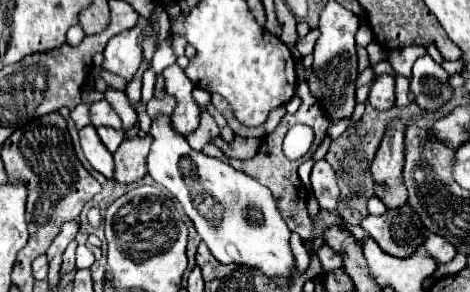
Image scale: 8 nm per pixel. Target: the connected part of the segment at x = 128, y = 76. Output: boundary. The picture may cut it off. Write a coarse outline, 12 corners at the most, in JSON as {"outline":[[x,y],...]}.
{"outline":[[144,21],[104,49],[104,71],[132,81],[142,63]]}

